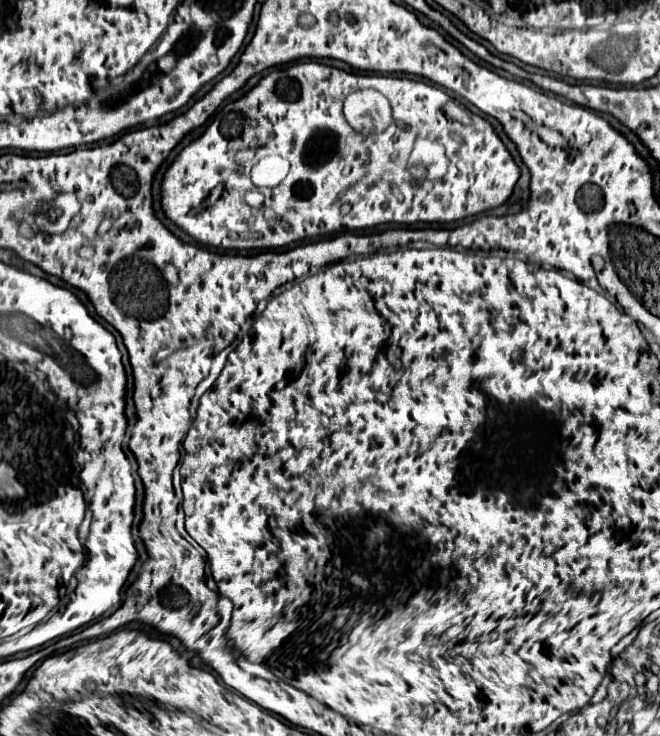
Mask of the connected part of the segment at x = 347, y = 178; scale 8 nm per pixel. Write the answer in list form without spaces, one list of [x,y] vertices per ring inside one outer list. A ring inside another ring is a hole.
[[[317,62],[295,64],[283,72],[271,72],[269,76],[261,78],[259,84],[243,98],[229,104],[223,114],[217,114],[205,134],[191,142],[173,160],[163,178],[163,210],[179,228],[189,232],[205,246],[225,250],[267,250],[281,248],[305,238],[365,230],[379,224],[455,222],[501,206],[511,196],[521,172],[505,144],[495,134],[493,126],[481,116],[477,116],[477,126],[463,126],[451,120],[445,114],[445,104],[449,100],[451,98],[441,88],[429,86],[425,82],[391,76],[351,74]],[[359,88],[375,88],[391,102],[393,124],[385,132],[361,136],[345,122],[343,100]],[[225,118],[237,118],[237,136],[229,136],[221,130]],[[427,136],[445,146],[449,168],[439,182],[423,180],[417,184],[407,172],[407,156],[413,150],[413,142]],[[245,148],[253,150],[254,157],[246,161],[240,171],[236,171],[235,154]],[[268,154],[275,154],[272,164]],[[215,186],[223,186],[222,196],[211,208],[201,208]],[[255,188],[259,190],[259,195],[254,193]],[[259,198],[265,198],[265,202],[259,204]]]

